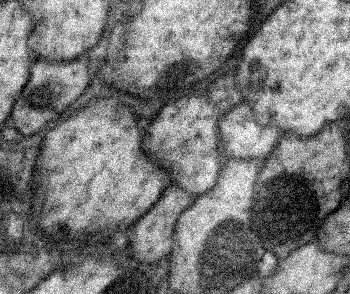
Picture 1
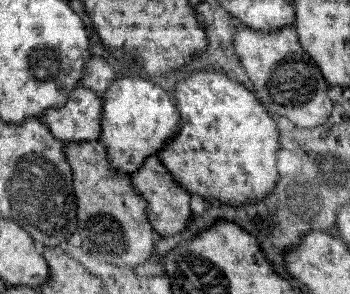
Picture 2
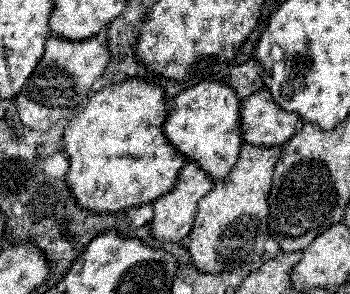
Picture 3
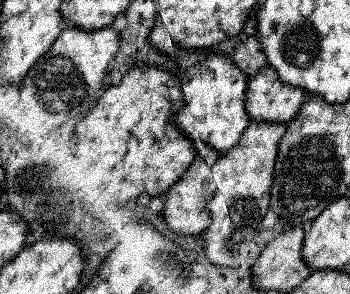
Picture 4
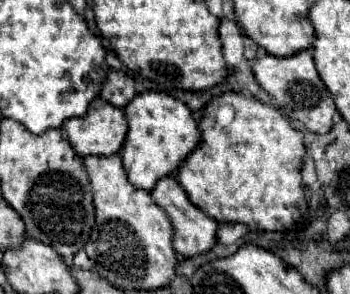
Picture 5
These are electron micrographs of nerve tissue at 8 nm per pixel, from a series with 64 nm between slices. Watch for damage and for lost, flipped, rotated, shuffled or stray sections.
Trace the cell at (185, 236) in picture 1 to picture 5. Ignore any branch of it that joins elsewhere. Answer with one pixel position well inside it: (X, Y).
(130, 243)

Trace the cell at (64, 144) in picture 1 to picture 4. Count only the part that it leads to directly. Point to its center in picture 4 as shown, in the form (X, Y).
(129, 145)

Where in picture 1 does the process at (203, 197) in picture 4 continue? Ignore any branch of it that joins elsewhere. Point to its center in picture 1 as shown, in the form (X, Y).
(151, 240)

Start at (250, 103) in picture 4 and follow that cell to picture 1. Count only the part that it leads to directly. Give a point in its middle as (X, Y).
(241, 136)

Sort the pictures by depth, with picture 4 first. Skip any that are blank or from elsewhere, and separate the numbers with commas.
4, 2, 3, 5, 1

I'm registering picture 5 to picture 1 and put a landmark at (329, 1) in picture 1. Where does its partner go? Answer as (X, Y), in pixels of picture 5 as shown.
(20, 1)

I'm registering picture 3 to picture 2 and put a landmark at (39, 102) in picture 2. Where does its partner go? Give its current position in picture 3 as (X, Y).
(310, 102)

